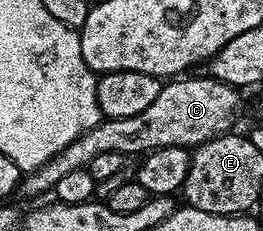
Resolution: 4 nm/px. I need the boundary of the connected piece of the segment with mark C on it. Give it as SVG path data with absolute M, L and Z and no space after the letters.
M176 76L165 81L158 92L158 100L154 100L143 112L138 112L138 116L104 118L93 130L87 130L80 138L67 143L63 147L64 154L56 154L49 162L42 163L36 174L23 175L18 187L19 193L24 193L28 198L36 198L47 190L49 193L62 176L80 167L87 167L88 162L98 156L98 152L142 156L149 150L171 146L195 148L211 138L229 133L233 129L236 109L240 106L240 98L236 95L239 94L237 87L227 86L211 76L188 77Z

